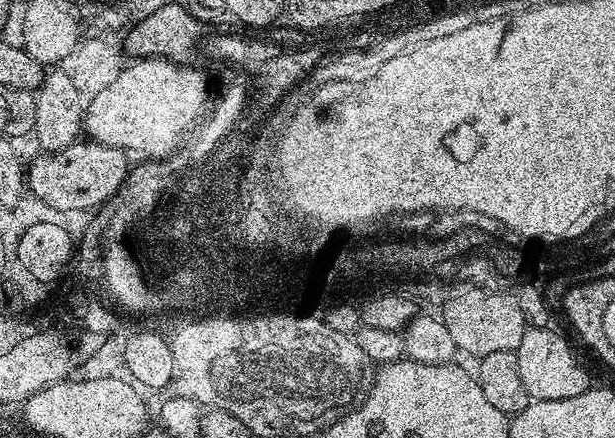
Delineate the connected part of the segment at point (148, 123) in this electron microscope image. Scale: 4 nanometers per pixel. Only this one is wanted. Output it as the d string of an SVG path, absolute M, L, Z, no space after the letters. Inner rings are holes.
M142 57L128 62L120 71L119 79L91 99L85 112L83 122L84 132L88 140L98 141L101 145L124 149L130 154L142 153L142 158L166 158L182 144L181 132L202 116L201 108L205 105L205 96L209 93L209 85L199 70L193 69L192 64L177 64L159 57Z

